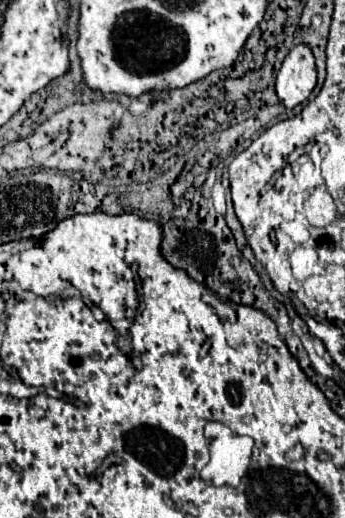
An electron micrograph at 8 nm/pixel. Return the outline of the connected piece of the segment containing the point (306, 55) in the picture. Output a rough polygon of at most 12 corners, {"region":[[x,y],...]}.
{"region":[[297,44],[277,72],[277,96],[287,108],[317,84],[309,44]]}

